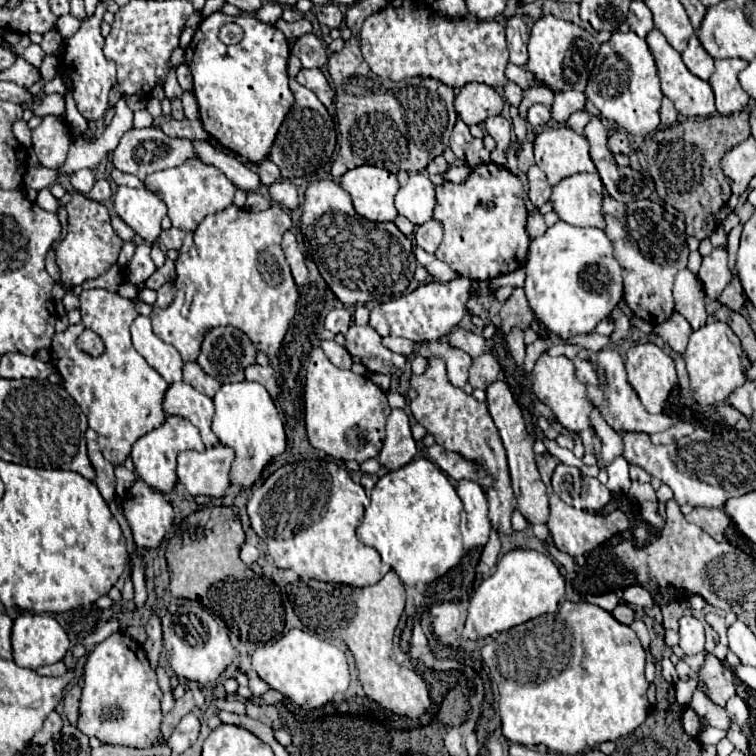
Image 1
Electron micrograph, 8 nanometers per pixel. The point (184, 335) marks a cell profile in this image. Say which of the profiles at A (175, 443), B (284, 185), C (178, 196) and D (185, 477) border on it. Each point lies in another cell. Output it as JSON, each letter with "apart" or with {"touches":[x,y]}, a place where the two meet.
{"A":"apart","B":{"touches":[282,206]},"C":{"touches":[211,214]},"D":"apart"}

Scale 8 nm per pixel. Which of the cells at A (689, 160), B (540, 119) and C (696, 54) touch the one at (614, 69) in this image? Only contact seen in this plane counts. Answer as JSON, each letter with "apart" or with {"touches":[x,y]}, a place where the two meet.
{"A":{"touches":[651,133]},"B":"apart","C":"apart"}

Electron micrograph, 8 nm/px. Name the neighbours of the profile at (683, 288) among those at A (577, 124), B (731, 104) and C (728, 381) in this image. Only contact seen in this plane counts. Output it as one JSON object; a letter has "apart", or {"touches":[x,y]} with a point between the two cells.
{"A":"apart","B":"apart","C":{"touches":[700,326]}}

